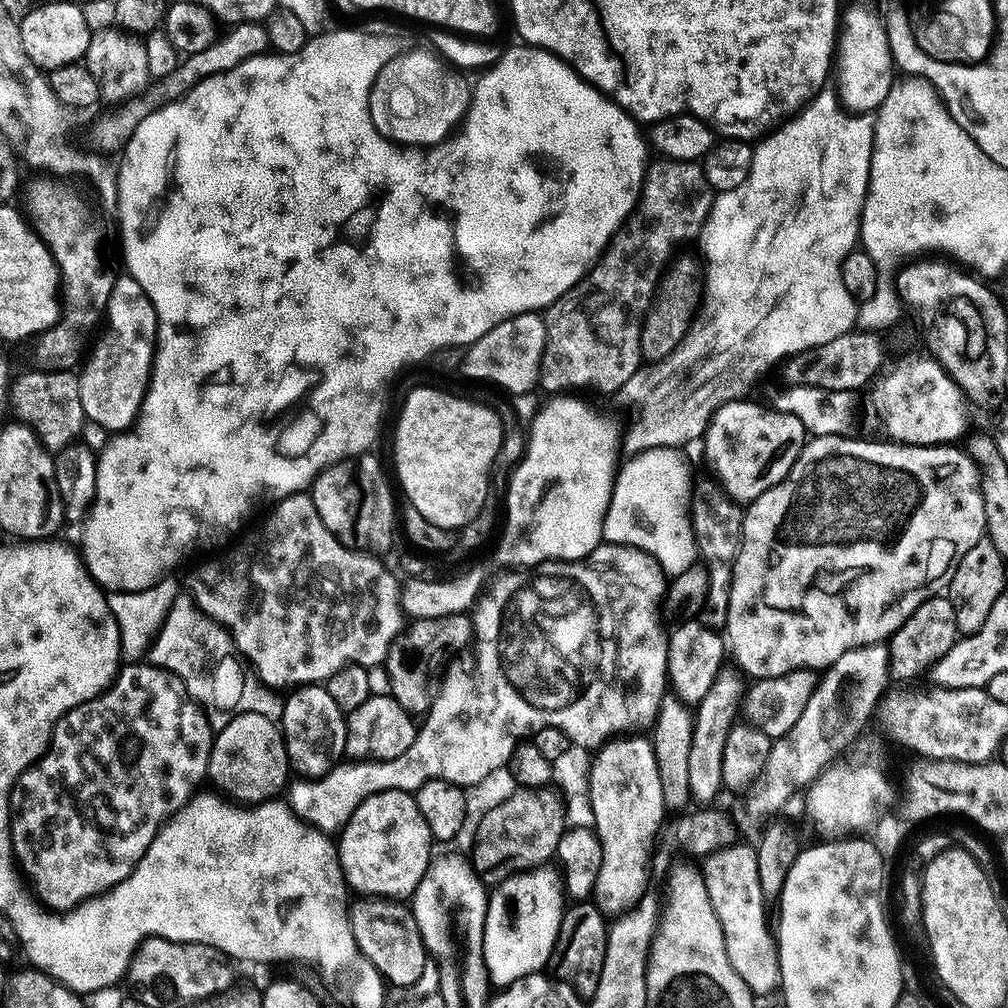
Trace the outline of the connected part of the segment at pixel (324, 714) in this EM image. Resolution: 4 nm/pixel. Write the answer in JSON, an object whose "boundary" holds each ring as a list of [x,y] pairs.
{"boundary":[[[323,683],[301,684],[291,689],[287,696],[288,701],[284,704],[284,713],[278,716],[278,723],[280,731],[284,733],[291,771],[304,778],[324,776],[345,755],[347,715],[338,702],[330,698]]]}

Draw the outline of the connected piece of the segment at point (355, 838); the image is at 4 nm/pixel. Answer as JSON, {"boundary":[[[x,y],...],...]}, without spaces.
{"boundary":[[[386,790],[368,796],[354,810],[338,836],[344,883],[364,898],[411,897],[433,859],[432,847],[430,826],[426,826],[426,818],[422,818],[413,793]]]}

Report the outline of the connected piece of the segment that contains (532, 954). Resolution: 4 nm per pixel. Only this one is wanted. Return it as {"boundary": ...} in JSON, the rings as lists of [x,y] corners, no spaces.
{"boundary":[[[539,866],[530,868],[526,872],[517,872],[516,875],[506,878],[501,884],[491,889],[486,910],[486,922],[482,934],[482,954],[484,955],[484,969],[487,979],[497,989],[506,988],[523,976],[535,972],[544,972],[544,963],[553,959],[560,939],[560,926],[564,923],[566,911],[566,893],[562,887],[562,876],[555,867]]]}

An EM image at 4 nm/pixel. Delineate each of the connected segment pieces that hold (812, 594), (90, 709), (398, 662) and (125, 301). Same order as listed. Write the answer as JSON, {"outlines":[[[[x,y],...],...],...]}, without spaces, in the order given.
{"outlines":[[[[866,438],[856,439],[856,468],[854,468],[854,500],[763,500],[759,496],[758,499],[747,505],[746,511],[742,516],[742,527],[738,537],[738,547],[736,549],[736,561],[732,563],[732,589],[730,590],[730,614],[726,625],[726,644],[729,649],[736,651],[736,656],[740,659],[739,667],[742,669],[743,675],[756,680],[765,680],[771,676],[781,676],[787,672],[797,672],[799,668],[807,668],[809,670],[821,670],[820,668],[831,669],[838,658],[842,658],[842,654],[846,654],[846,650],[854,650],[861,648],[867,644],[879,644],[887,641],[888,637],[893,636],[902,626],[902,622],[906,622],[906,618],[910,618],[910,614],[914,614],[914,610],[918,610],[918,606],[922,606],[922,602],[926,602],[932,596],[939,596],[947,589],[949,580],[952,579],[956,563],[963,558],[966,550],[970,550],[986,536],[986,525],[984,522],[984,491],[980,488],[980,470],[973,462],[967,451],[960,446],[933,446],[933,447],[916,447],[912,444],[903,444],[899,442],[885,442],[880,440],[866,440]]],[[[128,662],[117,672],[116,679],[102,695],[87,700],[84,704],[79,704],[77,708],[70,710],[56,723],[47,750],[37,757],[30,767],[22,770],[22,774],[12,788],[12,797],[8,803],[12,851],[23,875],[30,881],[31,891],[35,893],[45,908],[53,912],[70,912],[84,901],[91,900],[92,897],[120,884],[135,870],[136,863],[146,854],[150,842],[154,842],[154,838],[160,833],[160,827],[164,825],[165,820],[192,798],[194,789],[197,787],[196,782],[200,778],[202,780],[208,771],[214,728],[208,725],[208,720],[204,716],[207,716],[205,709],[189,697],[180,681],[171,672],[158,668],[151,662]]],[[[454,611],[448,616],[412,620],[390,646],[382,665],[383,671],[388,671],[387,691],[413,718],[423,717],[431,709],[434,699],[432,683],[443,674],[444,660],[458,655],[467,644],[469,647],[473,643],[471,619],[460,615],[459,611]]],[[[117,275],[112,282],[108,308],[102,313],[106,323],[99,333],[98,339],[91,345],[86,359],[78,372],[80,393],[82,394],[82,410],[88,420],[98,422],[109,434],[127,432],[136,422],[136,415],[144,401],[148,390],[148,382],[152,379],[152,359],[156,357],[156,311],[142,286],[133,276]]]]}

